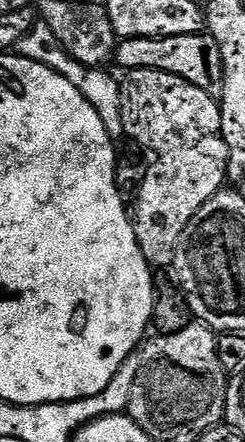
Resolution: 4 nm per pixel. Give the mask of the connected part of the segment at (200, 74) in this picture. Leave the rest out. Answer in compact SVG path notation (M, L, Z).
M208 33L197 35L177 35L176 37L136 37L124 39L114 49L113 62L123 67L123 72L154 69L164 73L172 73L212 96L222 94L222 62L220 61L220 45Z

